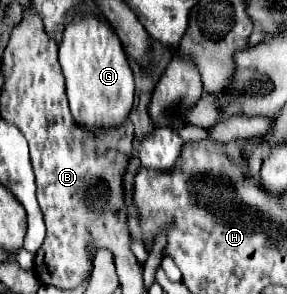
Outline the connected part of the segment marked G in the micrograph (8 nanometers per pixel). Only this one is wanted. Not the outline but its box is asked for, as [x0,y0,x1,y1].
[59,17,135,129]

